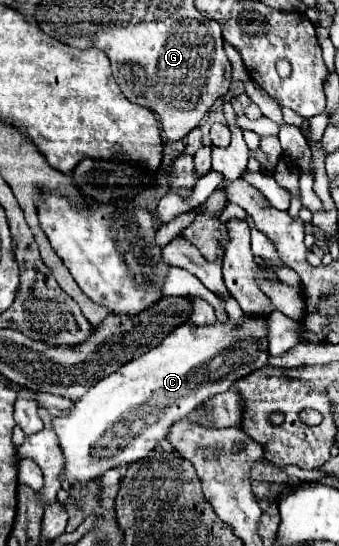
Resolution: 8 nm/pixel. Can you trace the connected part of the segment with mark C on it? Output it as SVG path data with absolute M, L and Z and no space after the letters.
M244 318L242 324L212 324L212 326L194 326L182 324L178 326L160 346L148 350L146 354L130 360L118 372L96 382L64 416L52 416L52 426L58 436L60 450L64 454L64 466L60 482L64 488L74 484L90 484L96 478L104 476L104 472L112 468L126 466L130 462L146 458L148 452L156 448L160 440L166 438L170 426L178 422L178 418L188 416L196 406L214 394L226 392L234 388L234 384L260 370L268 364L268 344L266 344L266 326L268 322L262 318Z

